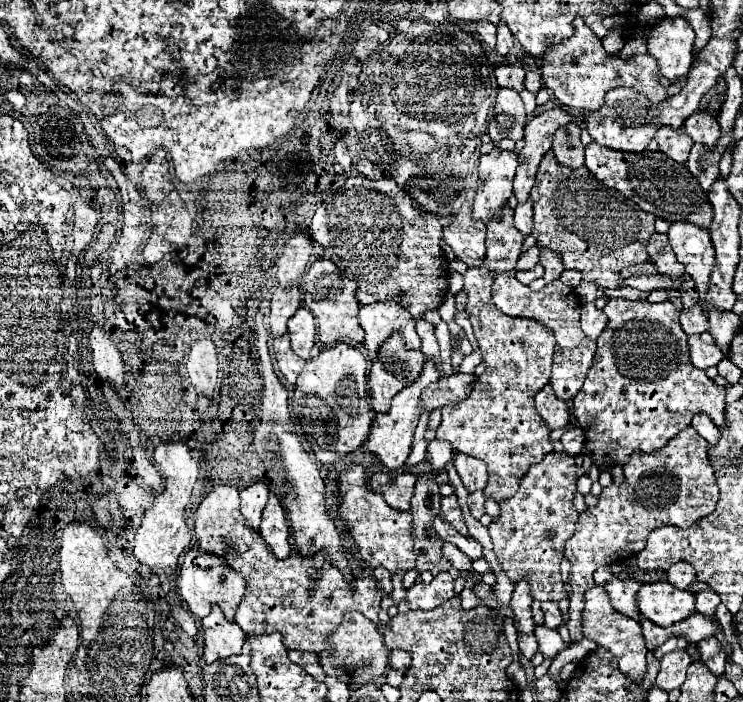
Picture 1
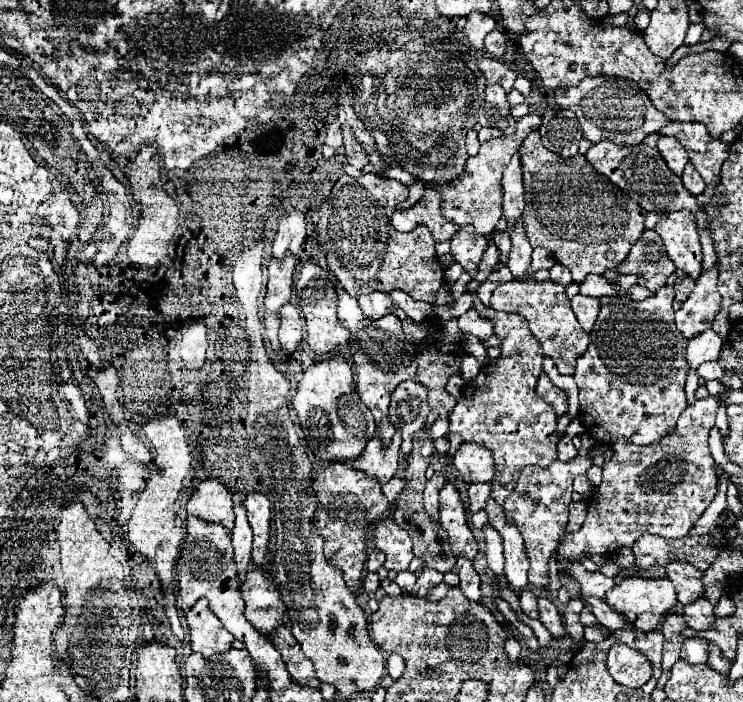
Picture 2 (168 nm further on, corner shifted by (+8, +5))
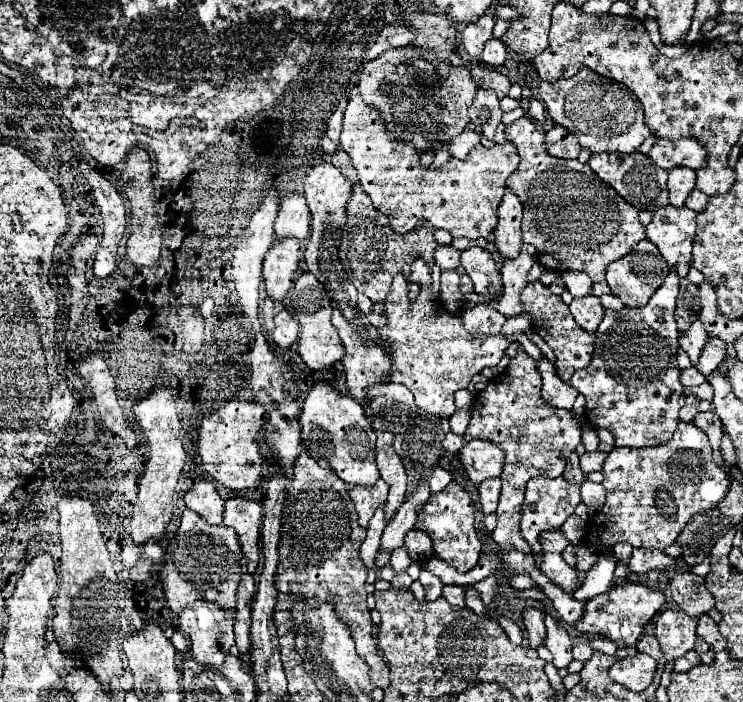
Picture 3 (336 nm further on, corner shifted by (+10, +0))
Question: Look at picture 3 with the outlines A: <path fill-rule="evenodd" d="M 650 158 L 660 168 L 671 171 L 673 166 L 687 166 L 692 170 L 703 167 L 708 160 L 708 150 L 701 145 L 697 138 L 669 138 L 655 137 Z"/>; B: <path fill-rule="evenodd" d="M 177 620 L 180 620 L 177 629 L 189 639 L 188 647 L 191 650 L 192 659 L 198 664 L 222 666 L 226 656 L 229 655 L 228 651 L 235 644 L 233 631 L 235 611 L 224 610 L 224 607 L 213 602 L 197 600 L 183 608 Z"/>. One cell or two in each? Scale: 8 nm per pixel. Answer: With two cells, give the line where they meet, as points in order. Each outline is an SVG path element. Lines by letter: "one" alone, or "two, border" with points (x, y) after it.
A: one
B: one

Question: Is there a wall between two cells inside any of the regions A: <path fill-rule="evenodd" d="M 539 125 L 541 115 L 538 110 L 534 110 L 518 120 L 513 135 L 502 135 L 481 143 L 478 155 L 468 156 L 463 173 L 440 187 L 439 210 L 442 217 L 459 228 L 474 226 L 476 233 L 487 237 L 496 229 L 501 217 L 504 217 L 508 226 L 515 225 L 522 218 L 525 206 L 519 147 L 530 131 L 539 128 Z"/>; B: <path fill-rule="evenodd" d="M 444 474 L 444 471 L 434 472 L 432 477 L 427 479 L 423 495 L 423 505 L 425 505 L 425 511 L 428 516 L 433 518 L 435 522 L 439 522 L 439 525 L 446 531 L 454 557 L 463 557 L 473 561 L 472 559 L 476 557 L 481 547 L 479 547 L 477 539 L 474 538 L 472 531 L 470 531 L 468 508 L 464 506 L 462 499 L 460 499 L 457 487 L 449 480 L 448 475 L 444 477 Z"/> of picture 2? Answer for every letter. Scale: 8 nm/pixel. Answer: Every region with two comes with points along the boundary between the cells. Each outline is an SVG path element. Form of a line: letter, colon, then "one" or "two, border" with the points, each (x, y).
A: two, border (518, 152), (511, 157), (509, 163), (503, 169), (500, 179), (502, 189), (501, 216)
B: two, border (449, 480), (438, 492), (437, 512), (439, 521)

